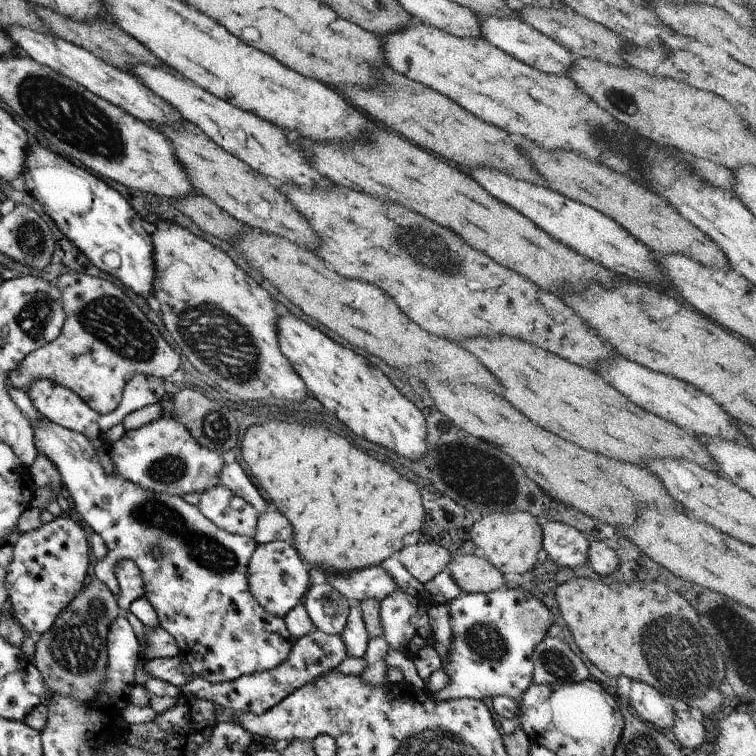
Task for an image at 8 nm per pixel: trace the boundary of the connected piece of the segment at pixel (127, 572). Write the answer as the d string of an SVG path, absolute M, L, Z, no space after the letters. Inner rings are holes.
M123 560L115 565L114 575L118 582L116 603L121 612L129 611L129 603L144 593L139 569L133 562Z

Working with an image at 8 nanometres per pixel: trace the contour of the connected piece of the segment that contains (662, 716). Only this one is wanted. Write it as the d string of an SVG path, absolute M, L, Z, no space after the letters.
M633 680L630 683L627 700L630 707L635 710L635 714L642 720L650 722L657 730L667 734L673 724L674 711L669 705L669 699L662 695L652 686L639 680Z

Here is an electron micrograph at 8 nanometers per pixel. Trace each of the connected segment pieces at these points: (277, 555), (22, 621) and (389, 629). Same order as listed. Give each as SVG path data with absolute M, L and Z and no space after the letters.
M271 541L257 544L248 558L246 581L249 594L267 614L283 618L299 601L315 577L306 570L296 550L288 542Z
M60 514L54 520L20 533L12 546L3 586L11 604L13 619L34 637L46 631L68 602L83 588L89 560L86 533L76 522Z
M395 589L379 601L380 623L383 629L383 638L391 649L402 652L406 657L413 658L420 648L425 645L433 646L433 634L428 623L426 608L419 598L412 597L401 589Z

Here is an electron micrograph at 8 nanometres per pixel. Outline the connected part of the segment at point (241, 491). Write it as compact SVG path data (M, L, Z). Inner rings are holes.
M226 458L226 461L223 462L219 483L228 488L235 496L241 497L253 506L257 514L266 512L268 504L261 498L259 491L235 461Z

